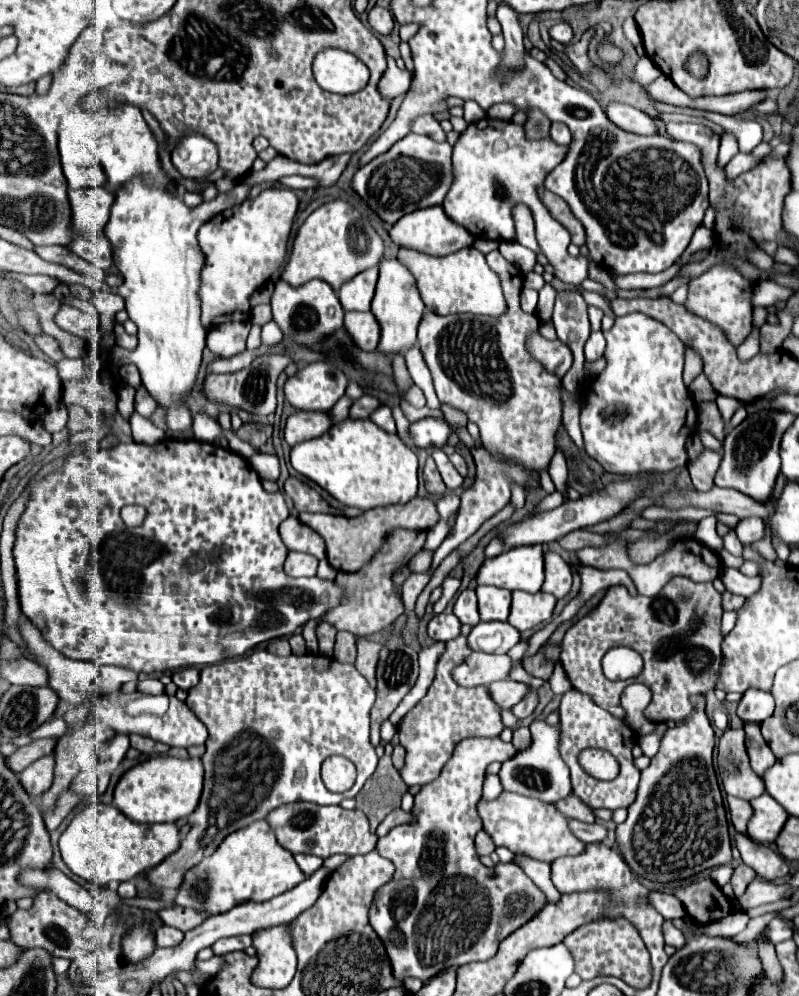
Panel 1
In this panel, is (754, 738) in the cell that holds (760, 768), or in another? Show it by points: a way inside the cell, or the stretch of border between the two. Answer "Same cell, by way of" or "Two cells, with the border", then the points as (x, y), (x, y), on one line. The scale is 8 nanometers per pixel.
Same cell, by way of (755, 754)

